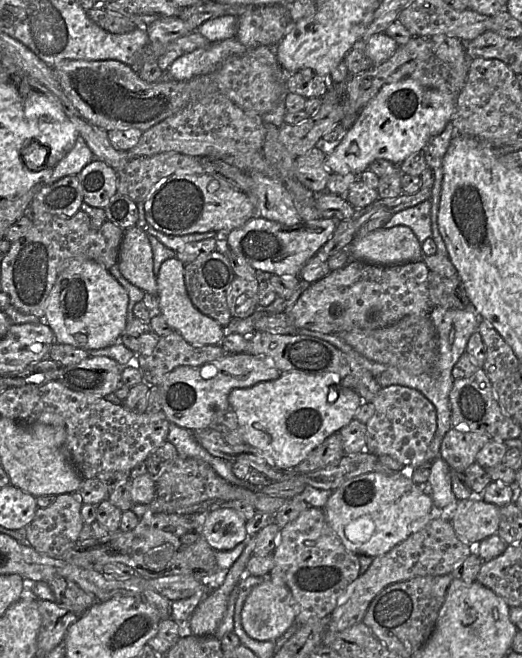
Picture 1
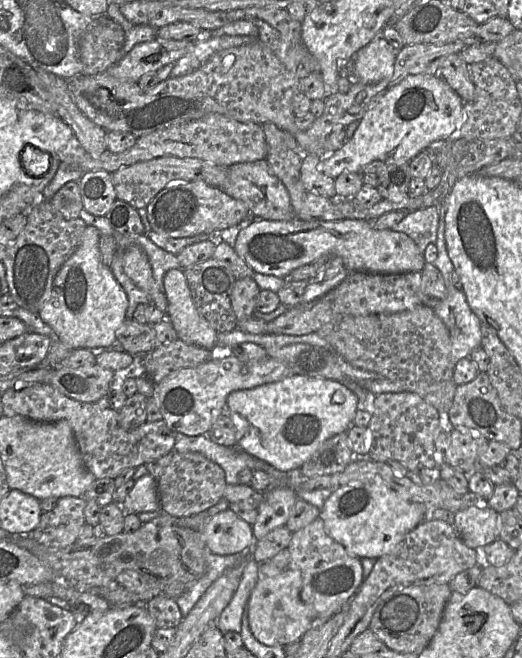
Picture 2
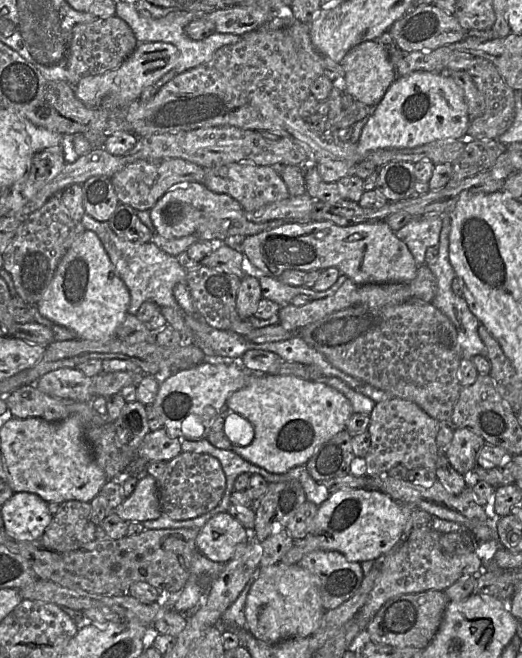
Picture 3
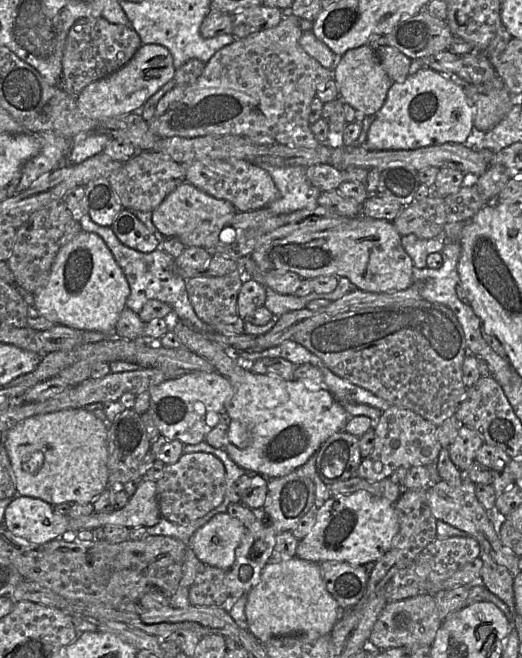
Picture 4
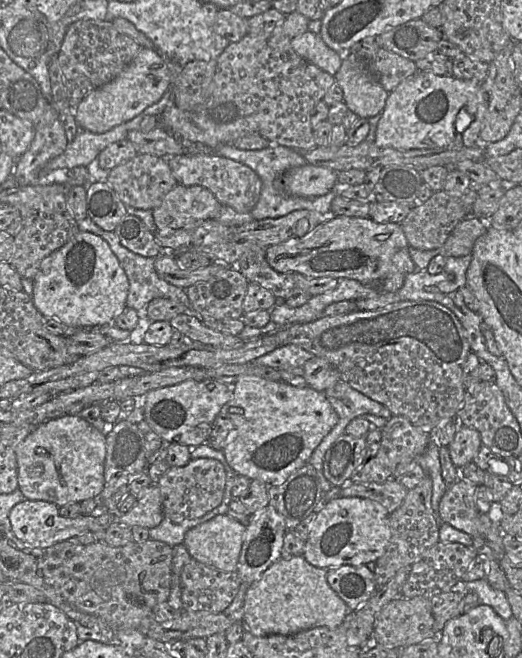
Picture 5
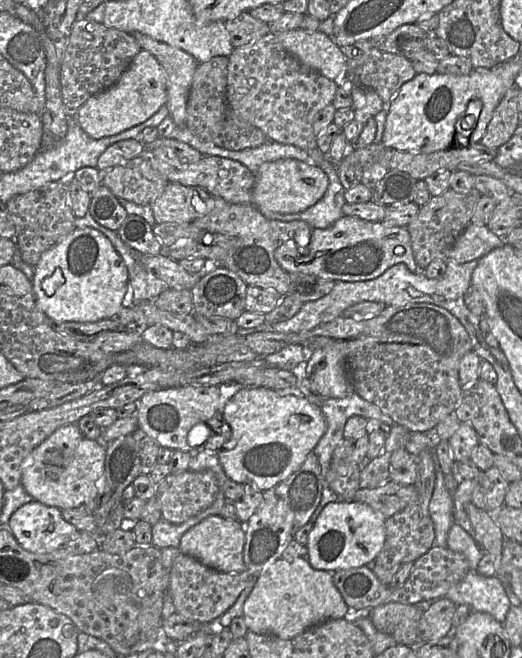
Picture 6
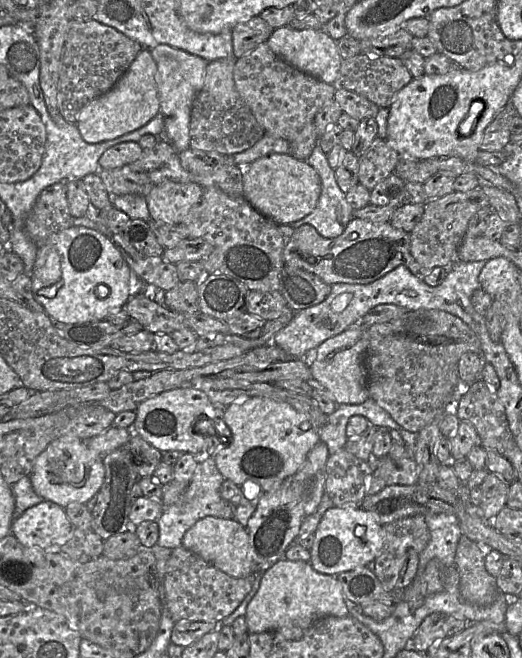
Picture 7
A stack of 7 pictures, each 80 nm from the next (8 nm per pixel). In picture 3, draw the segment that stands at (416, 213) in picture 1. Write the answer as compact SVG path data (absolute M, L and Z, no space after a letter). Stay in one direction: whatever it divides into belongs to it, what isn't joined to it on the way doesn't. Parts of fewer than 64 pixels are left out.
M425 214L416 217L394 232L412 253L418 266L425 263L426 250L439 243L442 218L440 214Z

